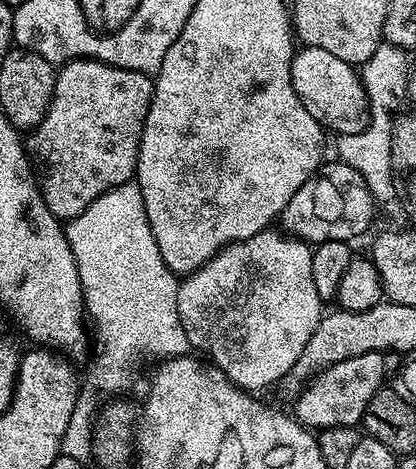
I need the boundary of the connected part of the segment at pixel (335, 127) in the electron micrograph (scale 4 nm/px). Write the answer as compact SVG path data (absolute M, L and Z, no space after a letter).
M302 46L295 51L290 69L296 98L304 102L304 110L308 110L327 133L351 136L364 131L370 114L370 99L355 65L344 62L344 58L336 58L336 54L328 54L328 50Z

